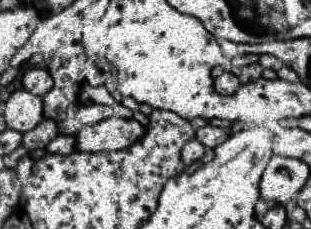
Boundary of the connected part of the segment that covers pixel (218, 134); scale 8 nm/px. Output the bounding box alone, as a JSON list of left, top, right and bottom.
[197,125,225,149]

